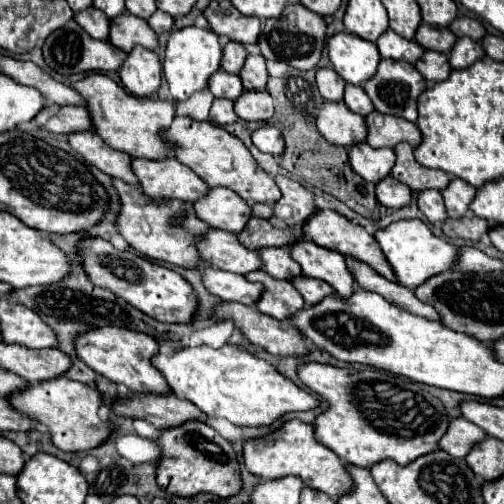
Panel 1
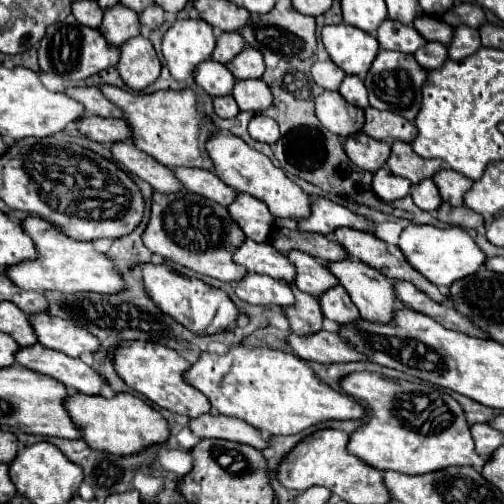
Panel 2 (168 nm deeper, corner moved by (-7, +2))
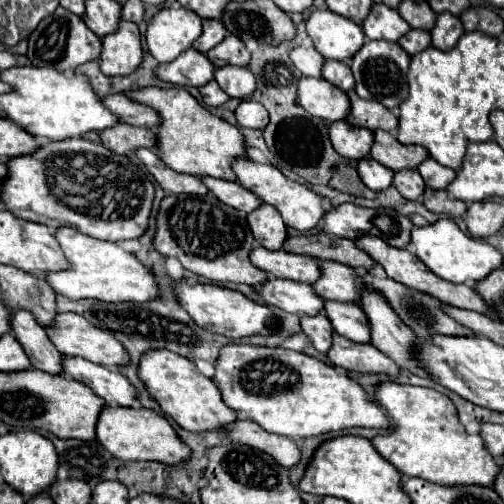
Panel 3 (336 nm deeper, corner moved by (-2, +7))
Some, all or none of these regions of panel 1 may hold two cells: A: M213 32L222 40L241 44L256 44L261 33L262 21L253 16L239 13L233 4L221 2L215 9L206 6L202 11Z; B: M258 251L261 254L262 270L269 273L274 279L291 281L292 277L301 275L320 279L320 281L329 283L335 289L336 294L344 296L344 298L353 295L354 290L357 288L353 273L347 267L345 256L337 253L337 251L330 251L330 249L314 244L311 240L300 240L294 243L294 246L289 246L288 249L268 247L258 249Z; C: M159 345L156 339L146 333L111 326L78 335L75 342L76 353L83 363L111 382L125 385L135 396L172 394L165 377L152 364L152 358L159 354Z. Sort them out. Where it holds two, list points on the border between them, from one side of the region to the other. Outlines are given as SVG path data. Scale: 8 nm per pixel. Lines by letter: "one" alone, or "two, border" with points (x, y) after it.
A: one
B: two, border (288, 248), (290, 256), (298, 264), (303, 274)
C: one

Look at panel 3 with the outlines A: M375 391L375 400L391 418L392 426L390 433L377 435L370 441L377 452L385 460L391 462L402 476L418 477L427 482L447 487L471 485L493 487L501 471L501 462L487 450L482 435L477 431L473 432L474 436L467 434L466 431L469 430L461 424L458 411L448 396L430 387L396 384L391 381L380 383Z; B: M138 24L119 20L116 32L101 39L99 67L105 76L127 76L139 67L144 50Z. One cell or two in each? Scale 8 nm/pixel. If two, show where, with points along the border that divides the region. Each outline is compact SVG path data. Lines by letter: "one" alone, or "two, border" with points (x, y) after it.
A: one
B: one

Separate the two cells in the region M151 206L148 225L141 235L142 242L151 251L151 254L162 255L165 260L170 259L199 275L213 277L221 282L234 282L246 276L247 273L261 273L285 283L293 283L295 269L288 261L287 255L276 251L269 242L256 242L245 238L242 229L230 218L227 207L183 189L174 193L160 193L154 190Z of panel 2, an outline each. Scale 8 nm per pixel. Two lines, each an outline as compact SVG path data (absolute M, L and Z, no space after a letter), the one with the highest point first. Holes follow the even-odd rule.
M183 189L174 193L160 193L154 190L151 206L148 225L141 235L142 242L151 251L151 254L162 255L165 260L170 259L170 261L178 263L184 268L188 267L199 275L213 277L221 282L234 282L247 275L245 267L232 260L233 250L241 245L245 236L242 229L230 218L227 207Z
M245 238L233 250L232 260L242 265L247 273L261 273L285 283L293 283L295 269L287 255L276 251L269 242L256 242Z

